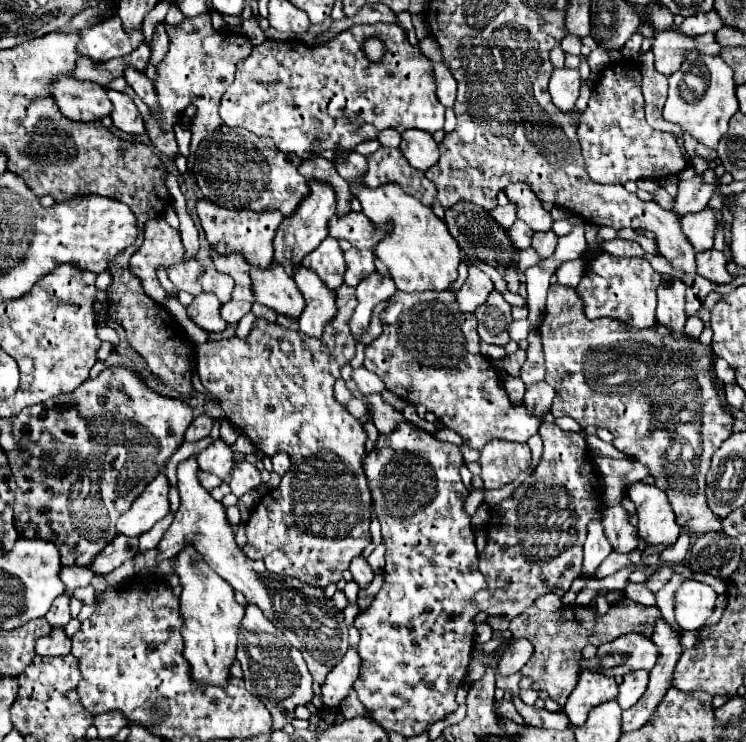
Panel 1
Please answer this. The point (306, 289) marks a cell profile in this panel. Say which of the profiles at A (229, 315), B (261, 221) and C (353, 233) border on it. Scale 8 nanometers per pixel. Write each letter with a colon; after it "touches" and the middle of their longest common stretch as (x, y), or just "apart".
A: apart
B: apart
C: apart

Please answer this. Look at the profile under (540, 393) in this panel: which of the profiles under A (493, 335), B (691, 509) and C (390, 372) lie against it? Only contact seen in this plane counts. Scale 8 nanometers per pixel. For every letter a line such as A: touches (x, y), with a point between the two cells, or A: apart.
A: apart
B: touches (554, 393)
C: touches (531, 413)

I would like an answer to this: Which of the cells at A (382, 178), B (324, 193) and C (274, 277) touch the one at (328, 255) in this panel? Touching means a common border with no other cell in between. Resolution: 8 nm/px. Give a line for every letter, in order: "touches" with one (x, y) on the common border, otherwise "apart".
A: apart
B: touches (315, 249)
C: apart

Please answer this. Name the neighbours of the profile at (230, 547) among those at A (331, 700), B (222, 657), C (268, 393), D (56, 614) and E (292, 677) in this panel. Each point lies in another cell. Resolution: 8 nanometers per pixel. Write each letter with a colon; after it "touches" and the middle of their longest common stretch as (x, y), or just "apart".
A: touches (335, 665)
B: touches (207, 564)
C: touches (264, 565)
D: apart
E: touches (264, 614)

